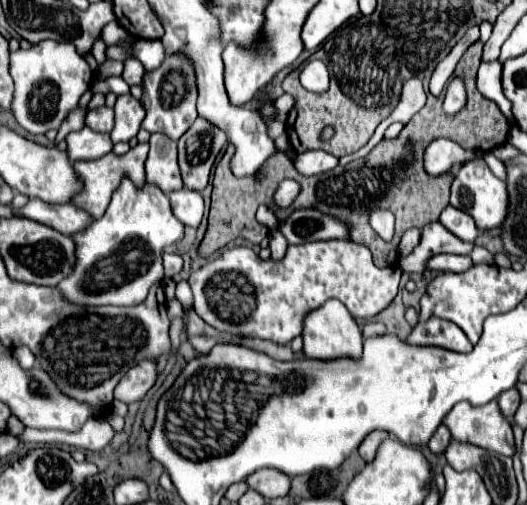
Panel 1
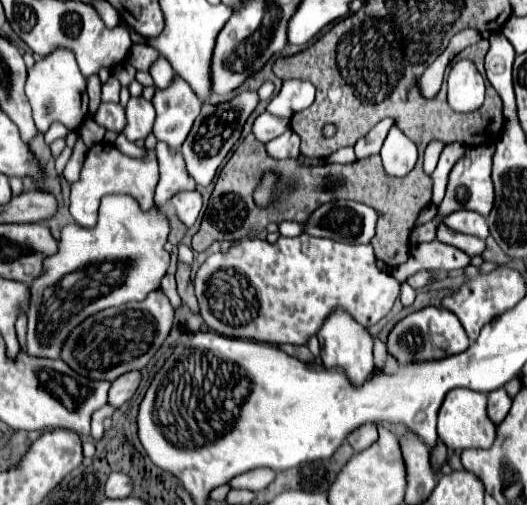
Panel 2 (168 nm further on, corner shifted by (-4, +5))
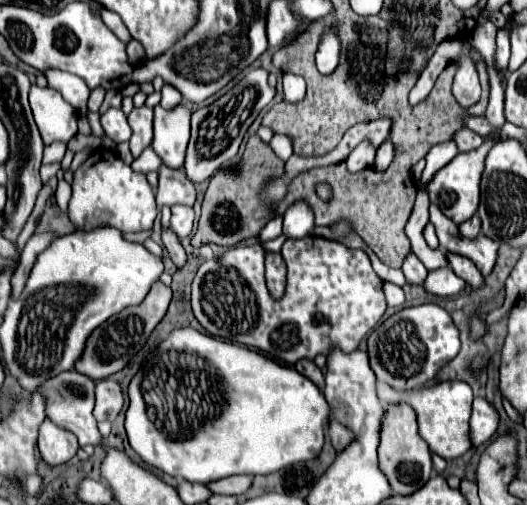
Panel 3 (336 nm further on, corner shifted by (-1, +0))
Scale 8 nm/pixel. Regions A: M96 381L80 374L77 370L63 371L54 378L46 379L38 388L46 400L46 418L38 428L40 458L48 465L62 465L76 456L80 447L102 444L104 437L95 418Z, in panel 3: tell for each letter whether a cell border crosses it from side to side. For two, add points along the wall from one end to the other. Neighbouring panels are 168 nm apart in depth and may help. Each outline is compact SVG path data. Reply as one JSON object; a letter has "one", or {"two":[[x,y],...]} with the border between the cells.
{"A":{"two":[[46,417],[68,429],[76,437],[80,446]]}}

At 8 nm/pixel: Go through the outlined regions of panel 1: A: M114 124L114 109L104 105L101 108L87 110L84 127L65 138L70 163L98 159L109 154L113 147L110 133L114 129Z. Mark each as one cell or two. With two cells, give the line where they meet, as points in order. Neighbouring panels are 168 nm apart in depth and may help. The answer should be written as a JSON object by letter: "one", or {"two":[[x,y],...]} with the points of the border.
{"A":{"two":[[85,125],[95,131],[109,133]]}}

